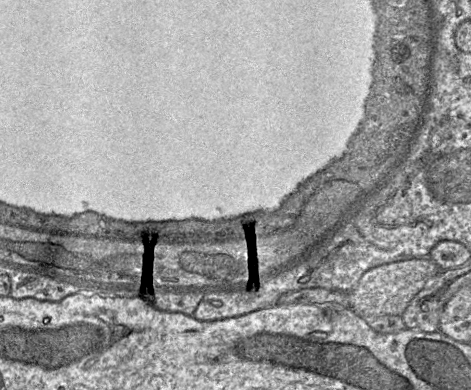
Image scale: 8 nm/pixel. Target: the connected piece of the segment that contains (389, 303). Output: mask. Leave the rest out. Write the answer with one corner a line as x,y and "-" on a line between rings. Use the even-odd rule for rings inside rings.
430,257
412,258
374,267
348,293
348,307
364,320
370,316
401,316
413,297
442,271

